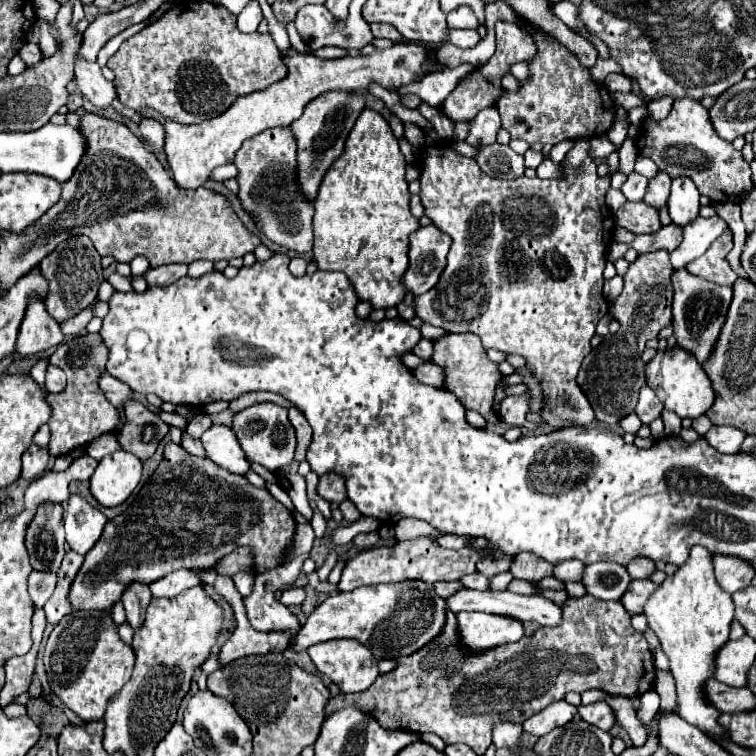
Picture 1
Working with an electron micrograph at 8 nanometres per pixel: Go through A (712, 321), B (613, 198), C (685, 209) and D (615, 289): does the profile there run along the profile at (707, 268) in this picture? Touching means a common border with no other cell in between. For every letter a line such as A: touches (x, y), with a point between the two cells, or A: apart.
A: touches (706, 279)
B: apart
C: apart
D: apart

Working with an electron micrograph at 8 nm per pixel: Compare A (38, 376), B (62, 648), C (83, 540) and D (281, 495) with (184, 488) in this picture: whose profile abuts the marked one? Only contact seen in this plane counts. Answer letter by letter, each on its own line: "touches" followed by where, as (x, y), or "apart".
A: apart
B: touches (92, 609)
C: touches (97, 540)
D: touches (277, 500)

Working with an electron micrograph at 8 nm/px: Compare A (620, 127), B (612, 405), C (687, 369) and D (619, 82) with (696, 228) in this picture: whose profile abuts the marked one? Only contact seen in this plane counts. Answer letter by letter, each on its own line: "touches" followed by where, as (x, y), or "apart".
A: apart
B: touches (670, 261)
C: apart
D: apart

